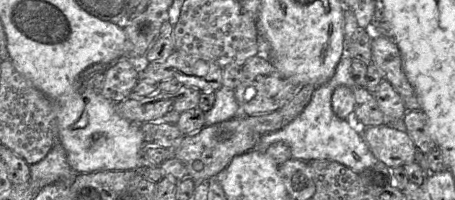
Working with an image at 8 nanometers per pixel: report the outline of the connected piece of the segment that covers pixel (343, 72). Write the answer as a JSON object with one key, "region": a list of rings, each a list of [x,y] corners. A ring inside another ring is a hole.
{"region":[[[342,56],[333,76],[316,88],[302,113],[283,128],[261,135],[257,147],[252,150],[265,151],[271,144],[282,142],[290,147],[292,158],[306,162],[331,160],[349,167],[358,174],[375,165],[378,159],[373,155],[361,134],[365,127],[357,127],[353,120],[339,118],[332,109],[332,94],[337,87],[342,85],[356,87],[351,74],[352,60],[350,56]]]}

